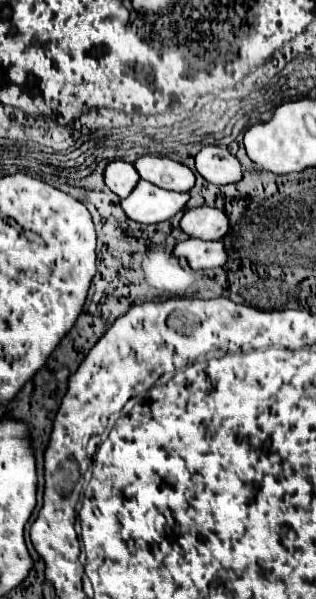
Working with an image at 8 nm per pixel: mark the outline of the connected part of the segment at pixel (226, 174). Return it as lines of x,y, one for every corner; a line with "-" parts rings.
205,146
197,158
197,172
213,184
231,184
243,178
243,164
227,148

